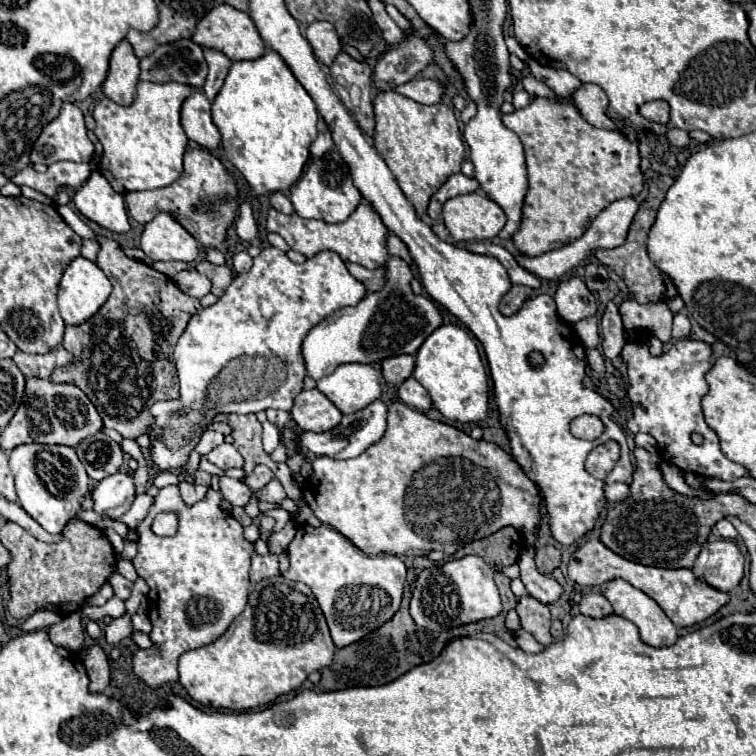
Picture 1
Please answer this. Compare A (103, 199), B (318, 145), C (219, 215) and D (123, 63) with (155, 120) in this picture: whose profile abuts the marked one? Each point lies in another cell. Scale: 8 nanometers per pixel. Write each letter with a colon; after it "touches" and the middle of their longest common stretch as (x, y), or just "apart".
A: touches (110, 183)
B: apart
C: touches (163, 186)
D: touches (124, 104)

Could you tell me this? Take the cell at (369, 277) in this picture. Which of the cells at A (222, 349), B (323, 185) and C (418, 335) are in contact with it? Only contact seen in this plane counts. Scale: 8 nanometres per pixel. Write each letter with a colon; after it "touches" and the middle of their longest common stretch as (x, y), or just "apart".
A: touches (355, 278)
B: apart
C: touches (384, 285)

